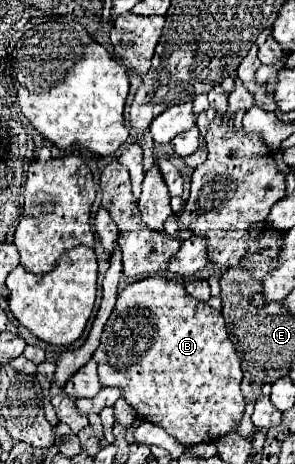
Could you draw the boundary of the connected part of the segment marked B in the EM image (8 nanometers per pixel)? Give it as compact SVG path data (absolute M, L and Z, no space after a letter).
M150 276L146 280L138 280L138 282L132 282L128 284L122 294L118 296L118 302L104 326L104 332L102 332L102 340L100 340L100 346L98 350L94 352L92 356L98 364L98 376L100 376L100 382L102 386L112 386L112 388L120 388L122 392L122 398L130 404L130 408L138 414L138 418L146 420L146 422L152 422L160 428L164 428L170 436L174 436L182 446L190 446L190 444L200 444L200 442L216 442L218 438L222 438L222 434L234 430L244 414L244 396L240 392L240 380L242 380L242 370L240 370L240 360L236 356L236 350L234 350L234 344L230 342L228 338L228 332L226 332L226 324L224 324L224 318L220 312L212 310L206 302L198 302L194 300L192 296L186 294L184 290L184 284L176 278L164 278L164 276Z

